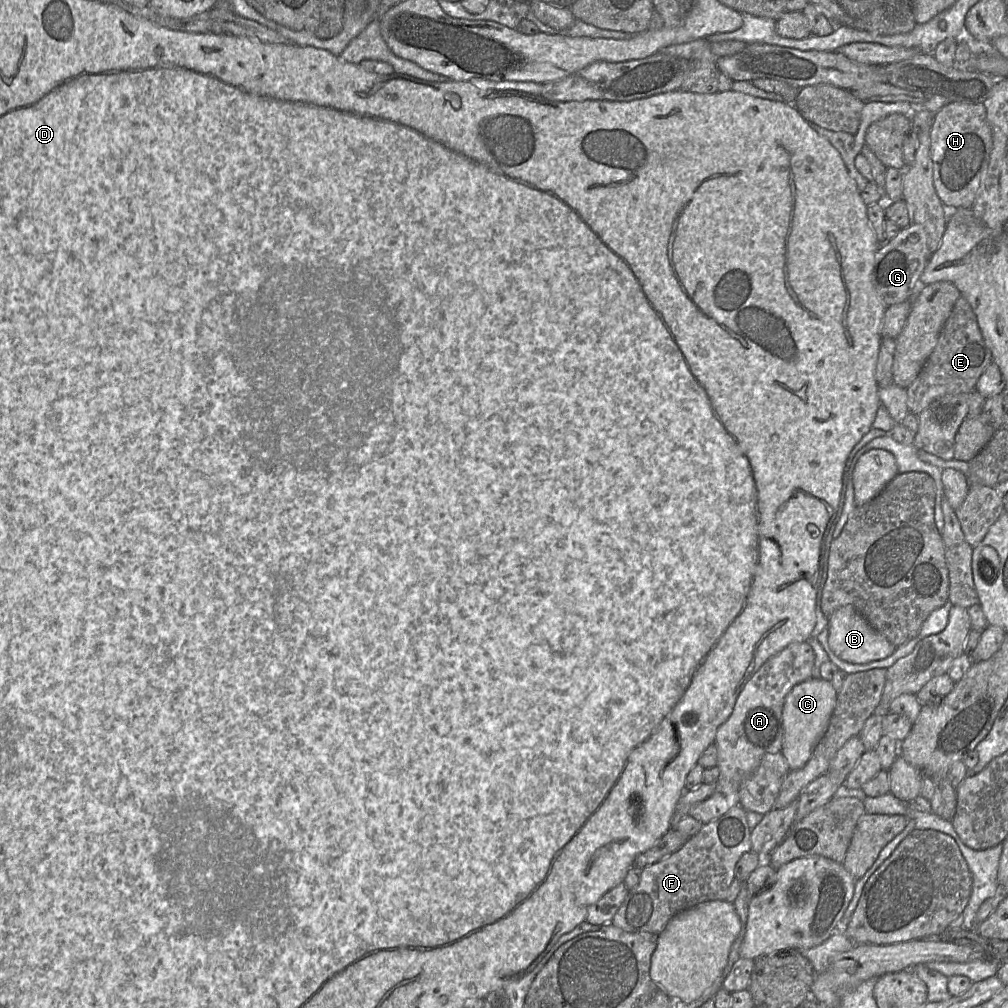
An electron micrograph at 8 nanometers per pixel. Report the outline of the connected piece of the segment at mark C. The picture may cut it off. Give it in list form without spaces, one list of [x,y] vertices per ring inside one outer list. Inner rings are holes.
[[[809,678],[795,685],[786,695],[782,710],[783,743],[781,753],[790,771],[802,768],[827,731],[837,701],[837,692],[830,681]]]

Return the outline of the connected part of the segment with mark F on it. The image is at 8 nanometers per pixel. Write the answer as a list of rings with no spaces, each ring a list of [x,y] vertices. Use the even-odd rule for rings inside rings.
[[[736,805],[722,816],[703,824],[696,834],[687,838],[679,850],[645,866],[639,883],[628,891],[612,924],[628,932],[659,935],[679,912],[702,902],[725,900],[735,879],[735,865],[749,851],[751,830],[747,823],[746,810]]]

